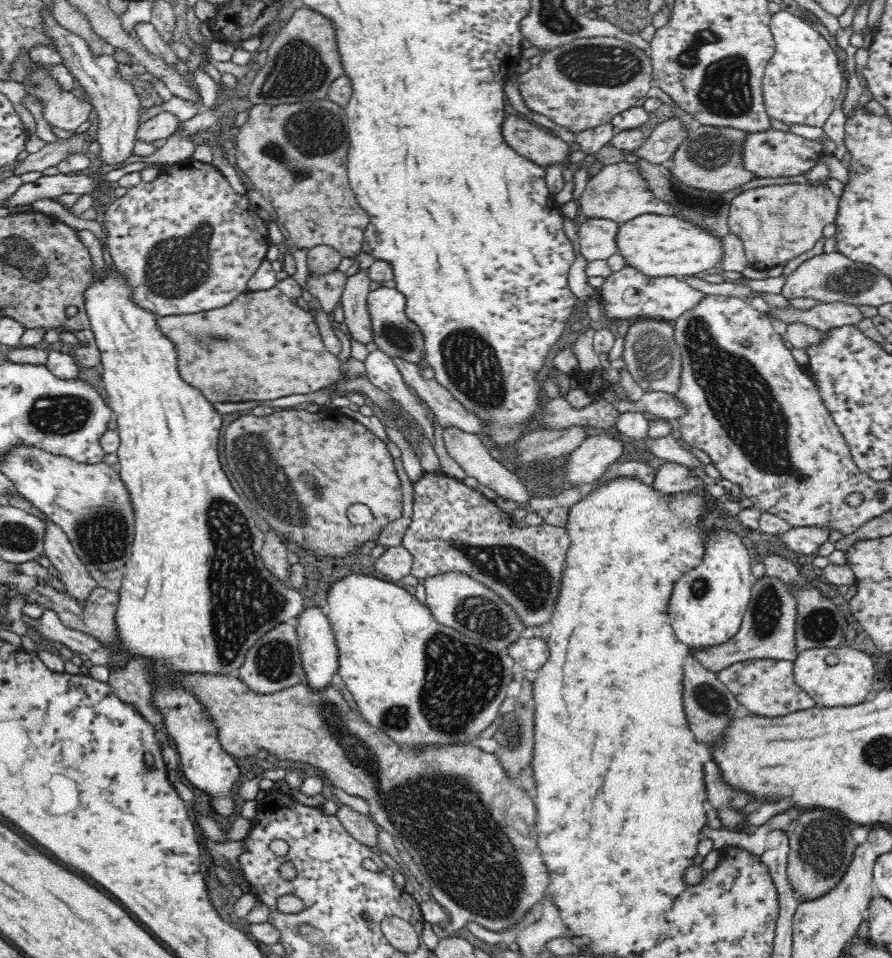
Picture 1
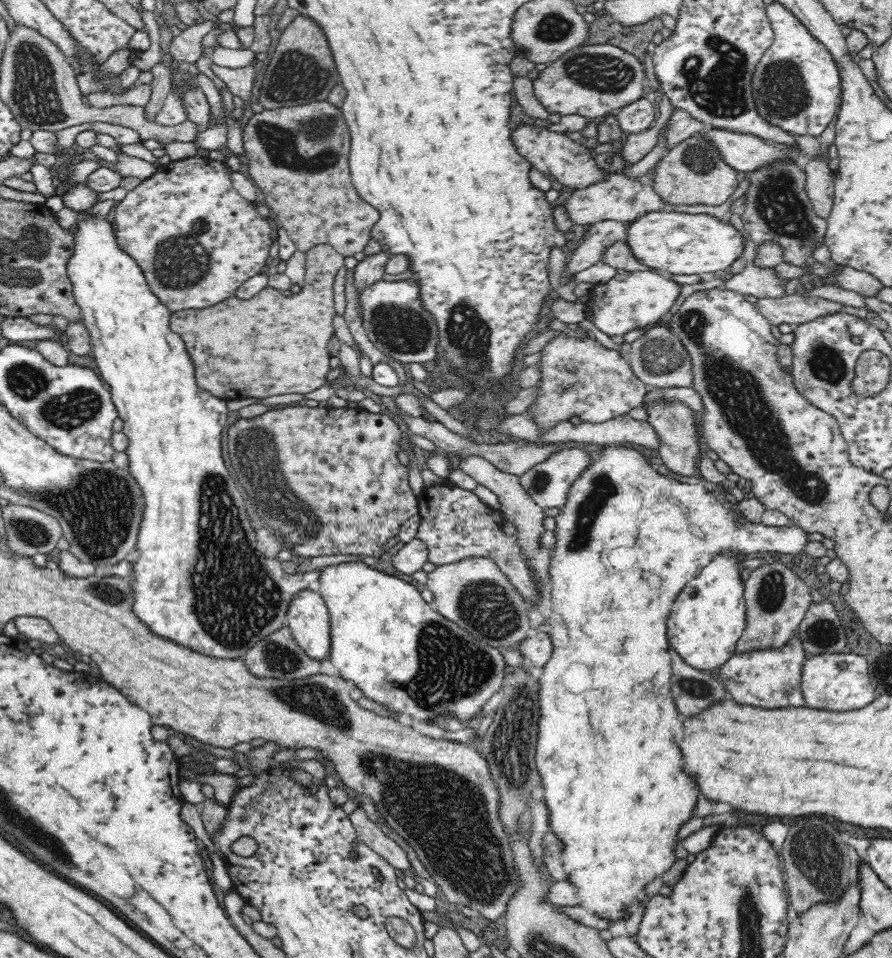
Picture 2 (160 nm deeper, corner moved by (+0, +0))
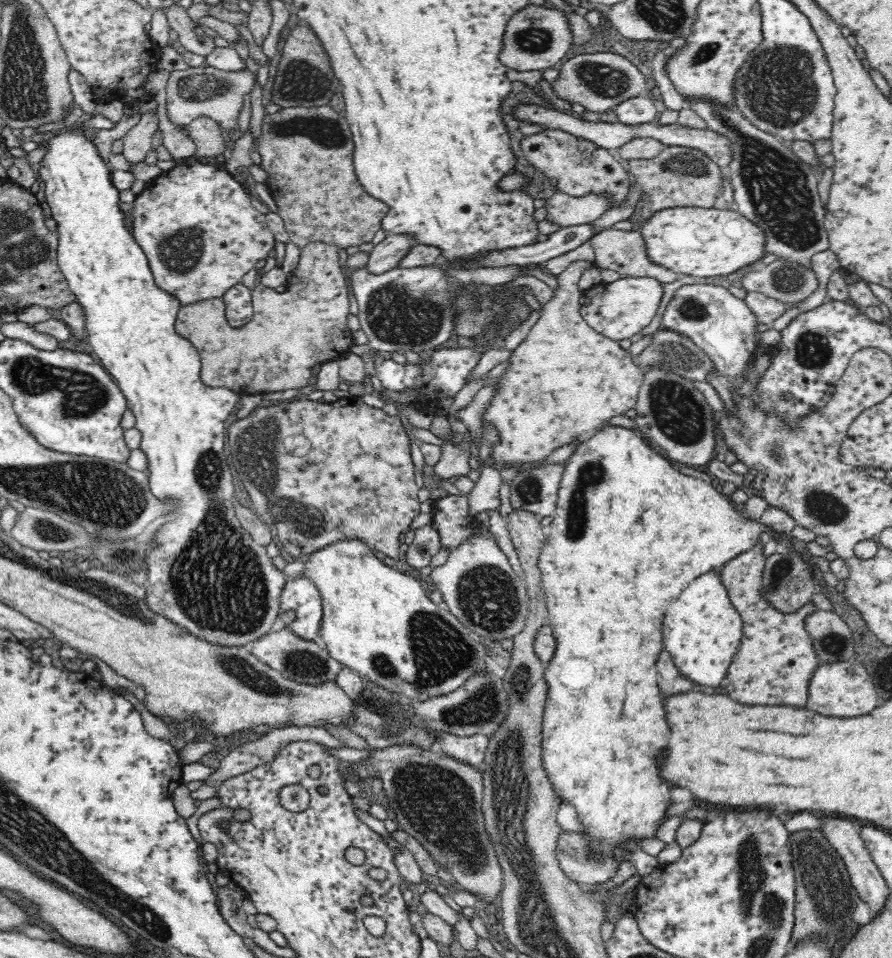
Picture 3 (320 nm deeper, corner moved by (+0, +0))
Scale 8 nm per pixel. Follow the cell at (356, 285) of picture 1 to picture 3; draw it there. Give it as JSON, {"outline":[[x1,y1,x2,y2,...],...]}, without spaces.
{"outline":[[387,234,369,252,367,269,372,274,382,274,392,270,392,268,398,266,414,245,416,245,416,242,413,240,413,235]]}

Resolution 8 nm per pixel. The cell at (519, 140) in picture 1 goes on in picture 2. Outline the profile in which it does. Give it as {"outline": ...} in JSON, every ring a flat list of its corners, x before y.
{"outline":[[522,124,512,131,512,142,518,153,536,170,544,175,552,176,560,185,570,189,580,190,592,184,600,184,610,178,609,171,599,168,593,150,586,145,570,139,563,132,547,131,543,127]]}

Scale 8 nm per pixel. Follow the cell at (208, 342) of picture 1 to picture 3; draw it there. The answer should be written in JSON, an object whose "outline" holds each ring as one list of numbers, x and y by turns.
{"outline":[[311,242,300,248,296,267,288,278,289,285,280,294,266,286,256,286,252,292,252,322,244,328,232,328,225,317,224,301,221,298,200,300,192,304,184,304,177,312,175,331,187,338,198,349,201,356,200,376,206,386,222,387,244,394,261,394,280,392,290,388,308,386,308,378,312,376,312,366,324,364,330,360,340,360,355,345,352,331,348,327,350,315,350,298,346,286,346,278,340,267,336,245,325,242]]}

